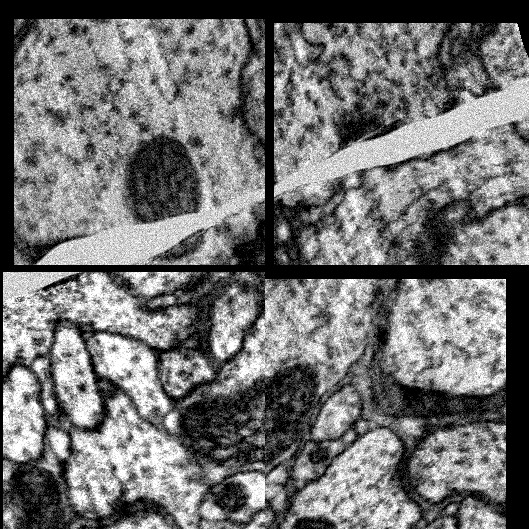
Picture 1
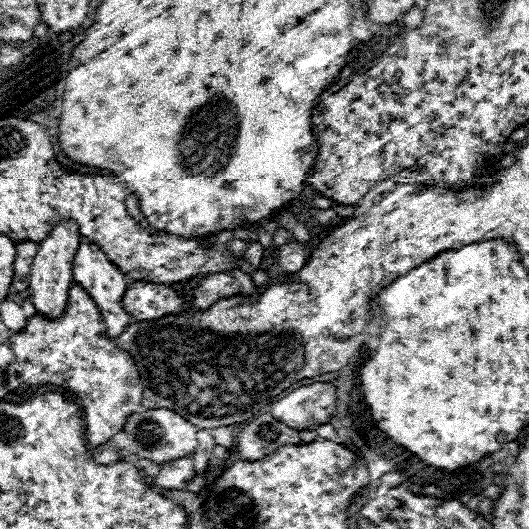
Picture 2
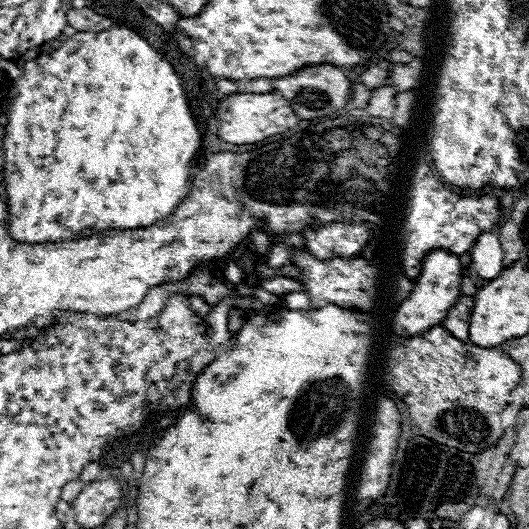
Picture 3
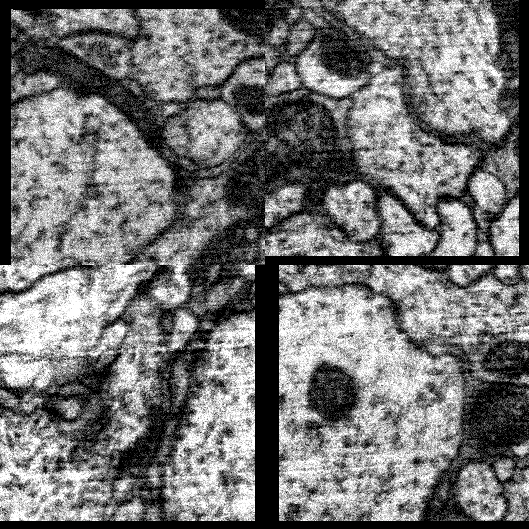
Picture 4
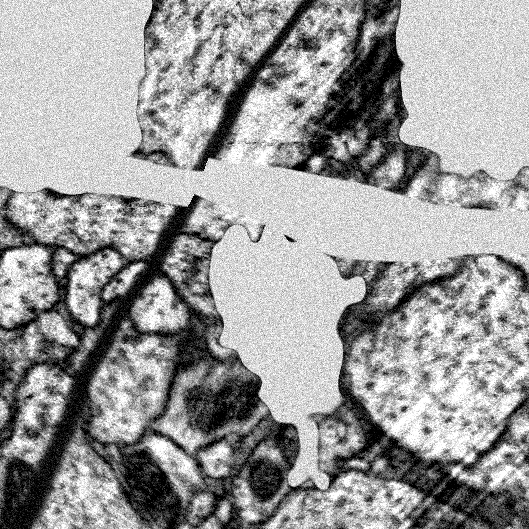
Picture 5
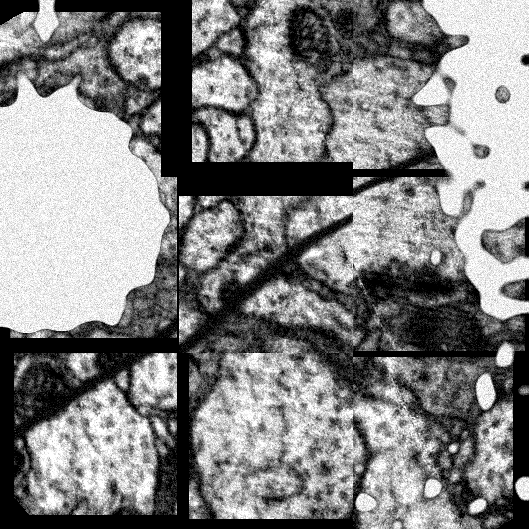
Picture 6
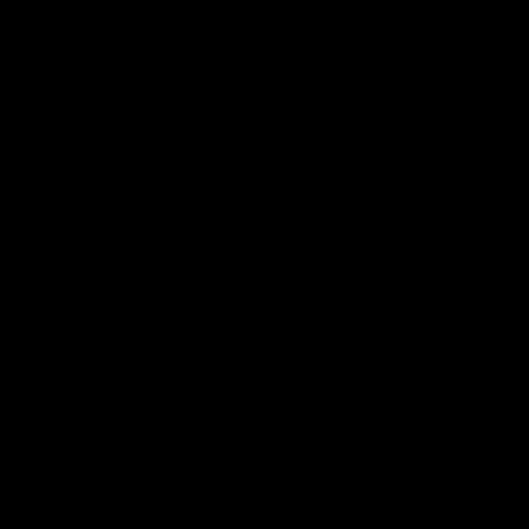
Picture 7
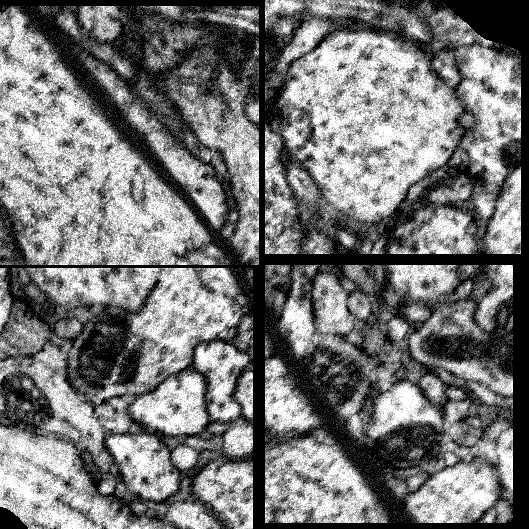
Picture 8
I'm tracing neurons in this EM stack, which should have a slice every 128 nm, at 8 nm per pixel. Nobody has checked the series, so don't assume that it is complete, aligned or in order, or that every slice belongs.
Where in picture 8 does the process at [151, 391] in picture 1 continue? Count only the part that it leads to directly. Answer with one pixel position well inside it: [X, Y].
[224, 363]

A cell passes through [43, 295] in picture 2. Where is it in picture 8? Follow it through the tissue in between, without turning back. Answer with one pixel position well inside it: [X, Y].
[174, 407]

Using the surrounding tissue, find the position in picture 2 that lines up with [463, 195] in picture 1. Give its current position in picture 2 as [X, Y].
[475, 246]

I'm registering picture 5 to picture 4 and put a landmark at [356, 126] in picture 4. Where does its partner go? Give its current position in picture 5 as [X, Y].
[137, 387]

